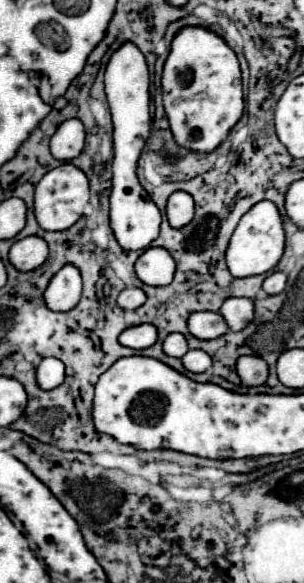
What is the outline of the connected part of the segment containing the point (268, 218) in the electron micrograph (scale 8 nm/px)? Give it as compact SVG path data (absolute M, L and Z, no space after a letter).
M269 200L257 202L241 218L241 222L237 224L237 228L229 240L225 260L227 260L227 268L229 268L231 276L247 278L247 276L271 272L283 256L283 244L285 244L285 232L283 232L283 222L281 222L277 206Z

